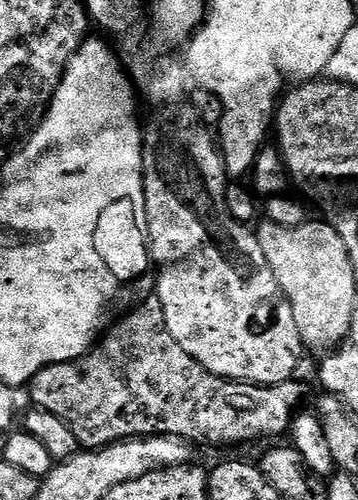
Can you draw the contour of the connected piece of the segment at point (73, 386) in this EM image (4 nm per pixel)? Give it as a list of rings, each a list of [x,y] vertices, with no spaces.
[[[155,295],[148,296],[126,315],[120,316],[102,334],[98,344],[88,349],[83,356],[47,365],[37,371],[37,375],[29,382],[30,389],[30,404],[36,409],[49,411],[49,415],[57,415],[57,419],[61,419],[61,423],[73,431],[80,447],[87,451],[104,449],[106,445],[137,437],[179,437],[198,447],[247,445],[262,437],[279,437],[282,433],[284,436],[300,412],[299,404],[307,397],[307,389],[299,379],[283,381],[280,385],[249,385],[246,381],[218,377],[201,367],[201,363],[190,357],[181,343],[169,335],[163,308]]]

